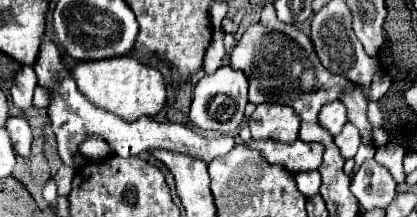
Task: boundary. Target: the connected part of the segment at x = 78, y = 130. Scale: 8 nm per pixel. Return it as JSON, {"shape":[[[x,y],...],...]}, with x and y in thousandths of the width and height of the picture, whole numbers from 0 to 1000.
{"shape":[[[103,157],[103,203],[98,203],[94,267],[84,286],[84,332],[89,332],[94,396],[113,396],[127,424],[118,535],[122,535],[122,590],[127,590],[137,654],[141,654],[141,719],[156,765],[175,765],[175,719],[185,710],[185,673],[213,627],[242,627],[252,654],[261,654],[271,700],[290,728],[329,719],[329,710],[362,691],[362,682],[391,682],[391,691],[410,691],[424,710],[448,710],[448,719],[477,728],[487,747],[506,747],[511,728],[544,710],[564,673],[554,627],[496,645],[439,571],[381,571],[381,562],[362,553],[357,535],[338,535],[324,562],[295,562],[276,525],[261,525],[252,507],[233,507],[180,406],[180,378],[165,359],[165,332],[146,286],[141,221],[127,203],[122,175],[113,175],[113,157]]]}

